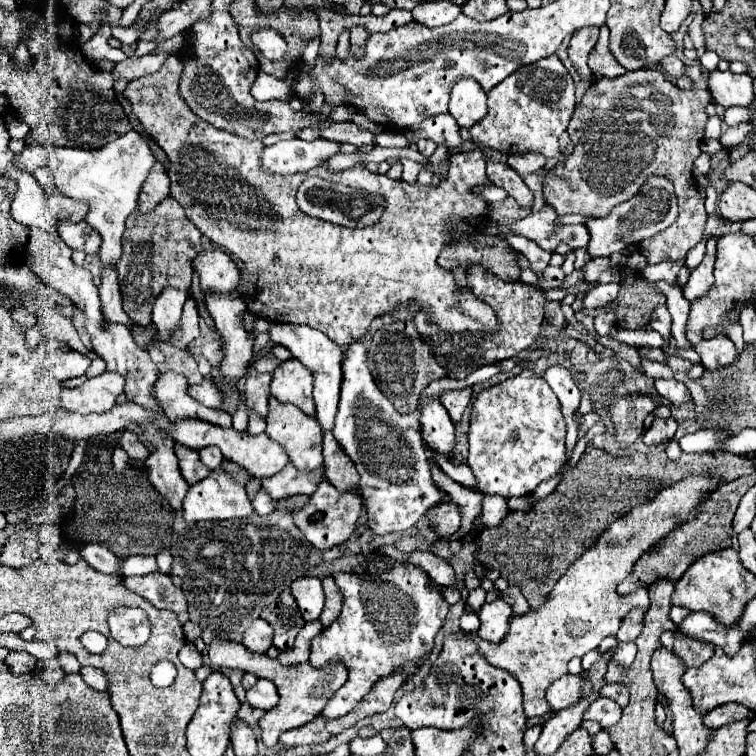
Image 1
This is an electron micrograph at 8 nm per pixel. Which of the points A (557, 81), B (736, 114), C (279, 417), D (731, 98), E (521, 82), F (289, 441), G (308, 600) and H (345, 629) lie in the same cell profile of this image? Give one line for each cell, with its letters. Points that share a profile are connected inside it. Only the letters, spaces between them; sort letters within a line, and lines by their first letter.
A E
B
C F
D
G
H

